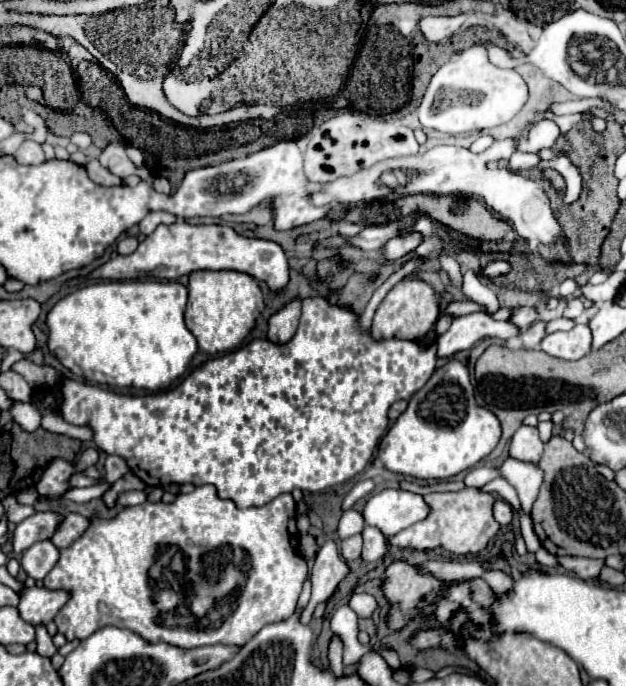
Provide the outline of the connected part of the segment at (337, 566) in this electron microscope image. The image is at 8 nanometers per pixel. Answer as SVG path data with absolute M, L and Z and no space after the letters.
M325 541L325 545L317 551L313 569L311 569L311 583L313 583L313 593L311 593L311 601L307 605L309 617L313 613L313 609L323 603L337 587L337 583L349 573L347 563L343 561L343 557L339 555L339 551L335 551L335 543L333 541Z

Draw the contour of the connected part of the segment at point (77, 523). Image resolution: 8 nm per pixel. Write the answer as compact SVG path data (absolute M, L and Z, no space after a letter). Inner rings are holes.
M68 514L65 521L57 527L57 533L53 535L53 545L57 549L71 547L73 541L77 541L89 527L89 519L79 514Z

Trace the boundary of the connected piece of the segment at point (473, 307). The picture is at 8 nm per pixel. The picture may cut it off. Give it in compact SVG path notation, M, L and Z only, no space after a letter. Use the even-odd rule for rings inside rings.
M457 301L457 303L451 303L449 305L449 315L467 315L467 313L473 313L473 311L483 311L481 305L477 303L471 303L471 301Z

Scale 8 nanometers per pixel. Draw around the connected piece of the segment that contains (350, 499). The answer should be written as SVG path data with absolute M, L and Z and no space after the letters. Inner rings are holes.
M373 479L359 481L359 483L349 491L349 495L345 497L345 501L343 501L343 505L341 505L341 509L343 509L343 511L351 509L351 507L355 505L355 501L357 501L357 499L361 499L363 495L367 495L367 493L369 493L369 485L367 485L367 483L373 483Z

